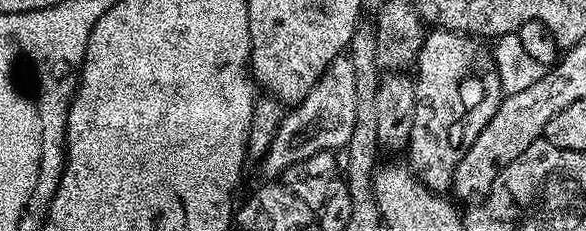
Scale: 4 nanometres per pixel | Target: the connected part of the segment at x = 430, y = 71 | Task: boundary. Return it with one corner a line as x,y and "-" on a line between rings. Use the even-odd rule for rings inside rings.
429,29
425,33
424,43
416,58
414,128
410,128
406,162
420,183
433,192
451,191
458,162
474,144
478,134
486,128
486,124
490,123
491,117
498,111
502,99
498,72
496,65
492,62
489,47
487,45
484,47
478,39
467,38
468,36
467,33
458,30

